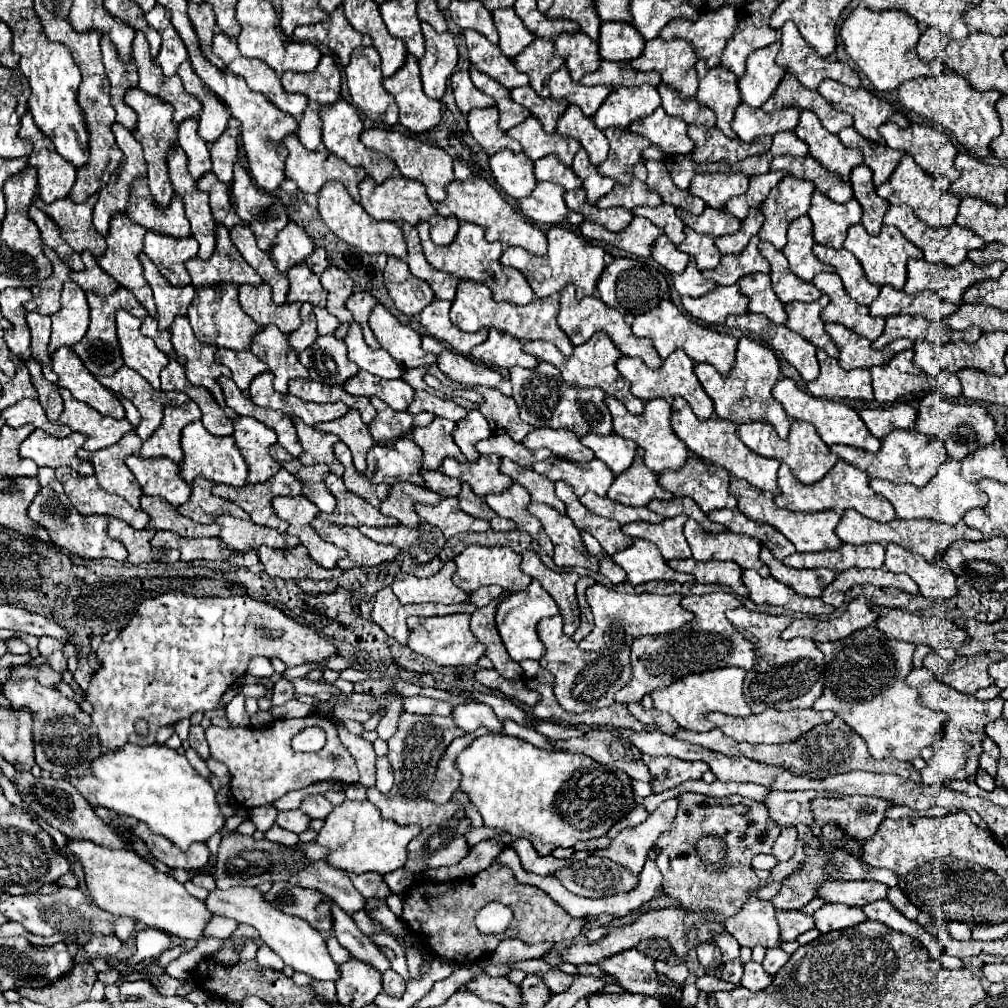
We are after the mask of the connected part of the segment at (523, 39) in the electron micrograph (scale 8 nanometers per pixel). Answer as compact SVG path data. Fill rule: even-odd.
M498 8L492 12L492 16L500 34L498 46L504 56L508 58L518 56L534 40L534 34L530 34L530 30L522 24L514 8Z

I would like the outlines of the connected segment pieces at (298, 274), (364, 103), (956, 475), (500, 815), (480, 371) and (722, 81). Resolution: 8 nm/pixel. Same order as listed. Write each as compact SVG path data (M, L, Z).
M296 264L286 272L290 282L288 302L310 302L314 306L326 306L326 290L320 284L320 278L304 264Z
M358 46L350 54L350 64L344 68L348 90L352 94L352 104L362 110L362 114L376 122L376 124L388 124L394 126L398 122L398 106L394 104L394 98L384 90L382 86L382 74L380 74L380 54L374 46Z
M946 460L938 474L922 488L914 484L894 484L886 480L870 480L870 488L876 494L882 494L890 500L890 504L896 510L898 518L910 520L910 518L932 518L944 524L956 524L966 510L970 508L982 508L986 506L986 494L976 488L976 484L962 480L960 476L960 462L958 460Z
M486 734L476 738L456 760L462 772L460 788L484 818L484 826L504 828L516 838L532 840L538 854L546 856L554 848L572 848L580 840L606 836L608 830L622 820L636 804L632 778L612 764L596 764L588 756L570 752L548 752L506 734Z
M442 346L436 364L446 376L450 376L452 380L456 380L460 384L472 384L472 386L482 384L482 386L496 388L498 382L502 380L502 376L494 368L478 364L472 358L462 356L458 352L452 352L446 346Z
M706 60L696 62L698 70L698 102L704 106L710 106L716 112L716 126L730 138L736 138L732 130L732 118L738 108L740 100L740 90L736 84L736 76L730 70L724 70L722 66L718 68L708 68Z

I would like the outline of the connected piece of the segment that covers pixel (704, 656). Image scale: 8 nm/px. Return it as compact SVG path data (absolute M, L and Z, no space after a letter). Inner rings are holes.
M714 592L706 596L686 596L682 606L694 612L694 620L670 634L664 636L642 636L634 642L630 662L632 662L632 678L630 682L616 692L616 702L630 704L640 702L644 694L650 694L654 688L664 688L686 674L706 672L726 666L738 666L750 670L754 666L754 644L738 632L730 620L726 618L728 608L742 606L738 596L728 592Z

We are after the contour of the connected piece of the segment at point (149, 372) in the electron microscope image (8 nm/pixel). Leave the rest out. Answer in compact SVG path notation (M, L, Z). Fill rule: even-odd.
M126 310L116 312L116 336L126 366L134 368L154 388L160 388L160 372L168 364L168 356L156 348L156 344L140 334L142 320Z

